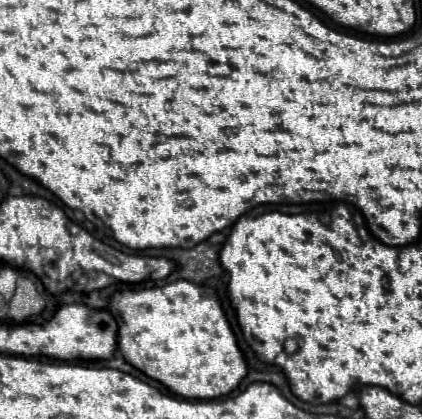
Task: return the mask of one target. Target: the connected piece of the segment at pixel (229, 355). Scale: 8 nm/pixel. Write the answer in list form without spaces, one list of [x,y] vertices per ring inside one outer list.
[[[176,280],[172,284],[156,288],[114,292],[108,302],[108,312],[112,312],[120,326],[118,350],[122,352],[124,360],[144,372],[148,378],[164,384],[172,394],[178,394],[182,398],[212,400],[232,392],[248,372],[242,352],[238,350],[236,336],[222,312],[220,300],[208,294],[198,284],[192,284],[188,280]]]

